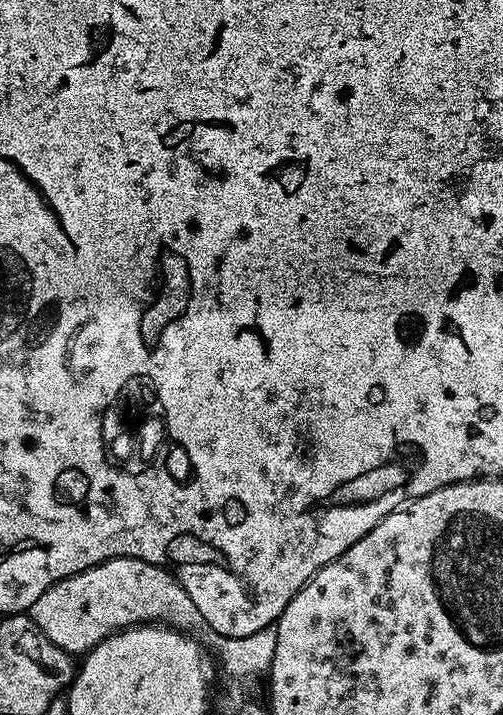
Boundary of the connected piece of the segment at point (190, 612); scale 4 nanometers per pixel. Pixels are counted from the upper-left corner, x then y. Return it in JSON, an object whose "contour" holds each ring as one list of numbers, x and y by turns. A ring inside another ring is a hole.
{"contour":[[118,556,76,576,51,584,34,602,30,610,31,623,54,646,69,654,87,654,103,640,133,626,148,626,159,622,173,630,195,633,202,621,198,606,190,598,179,579,171,576,167,567,147,564,129,556]]}

